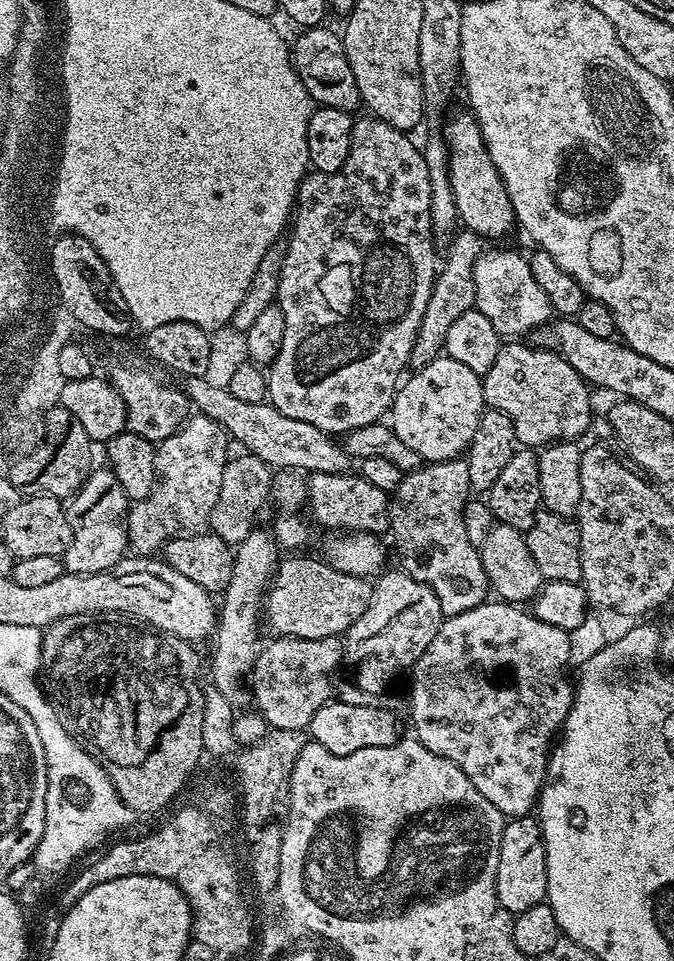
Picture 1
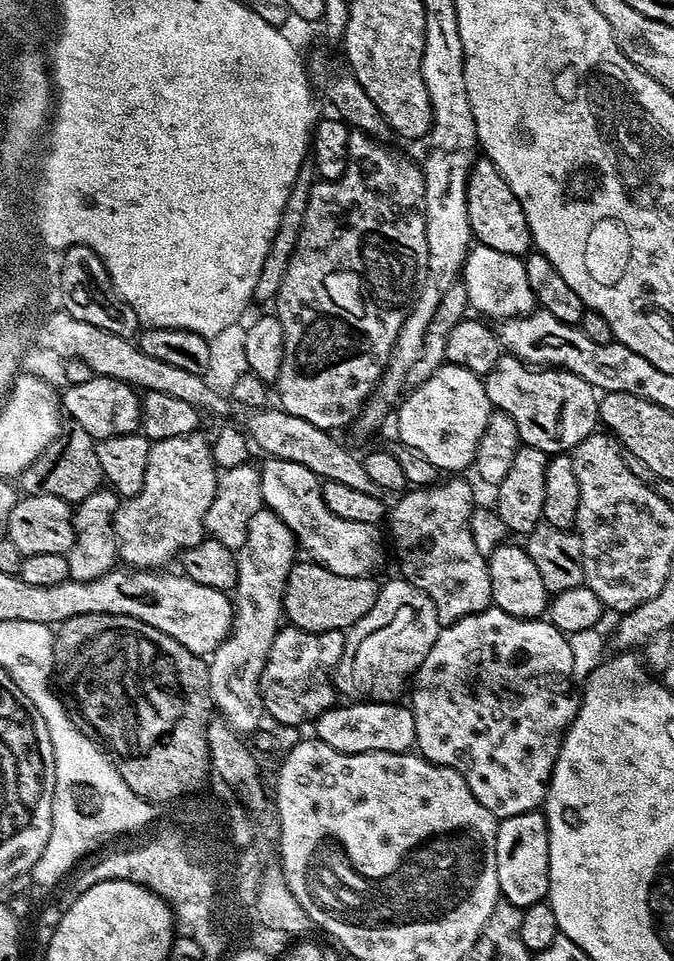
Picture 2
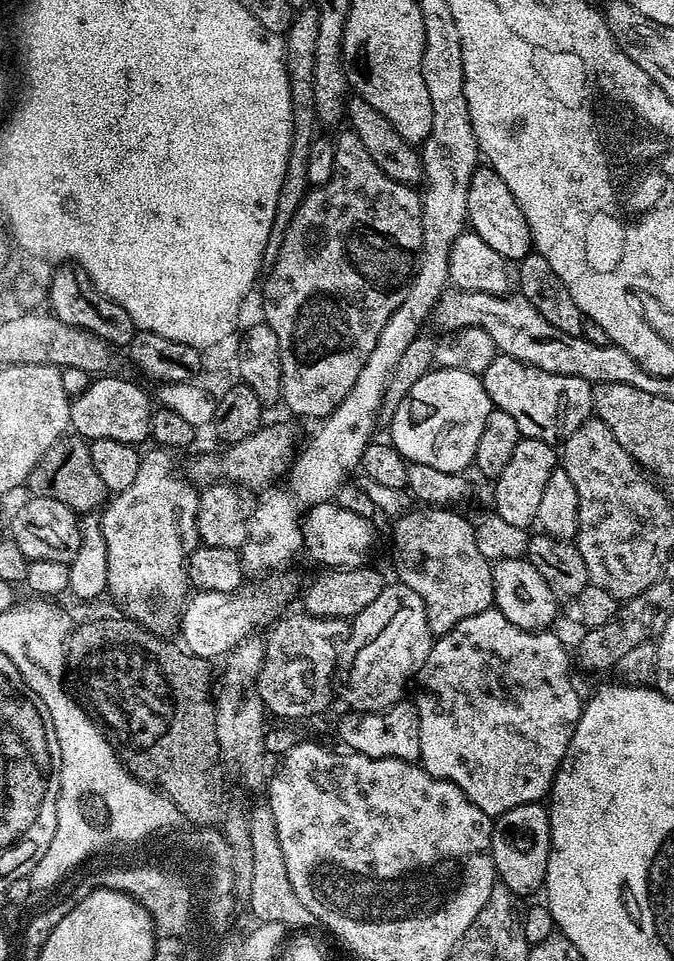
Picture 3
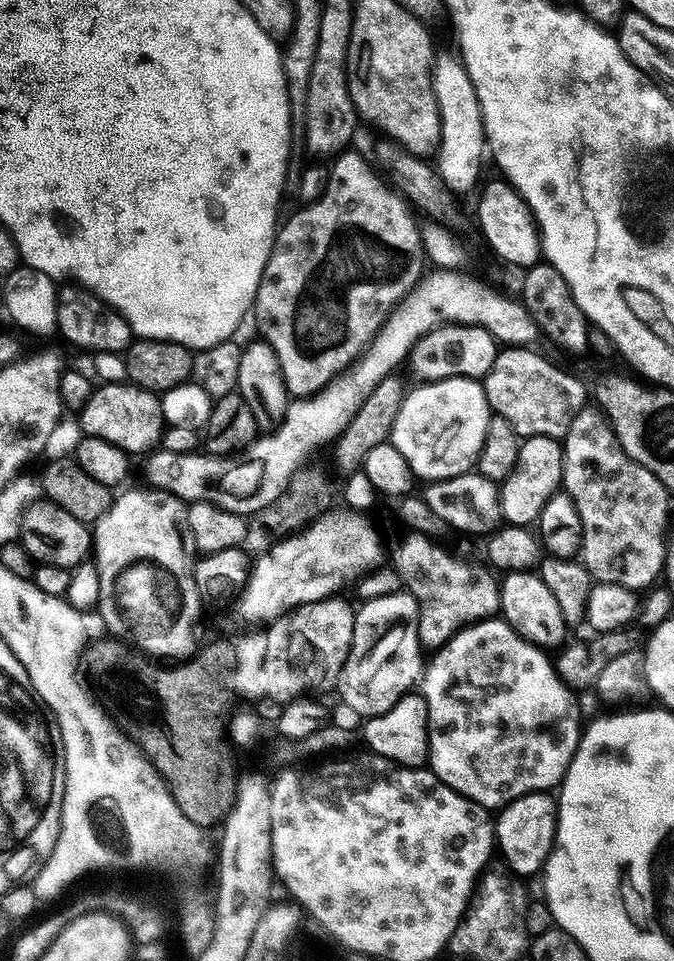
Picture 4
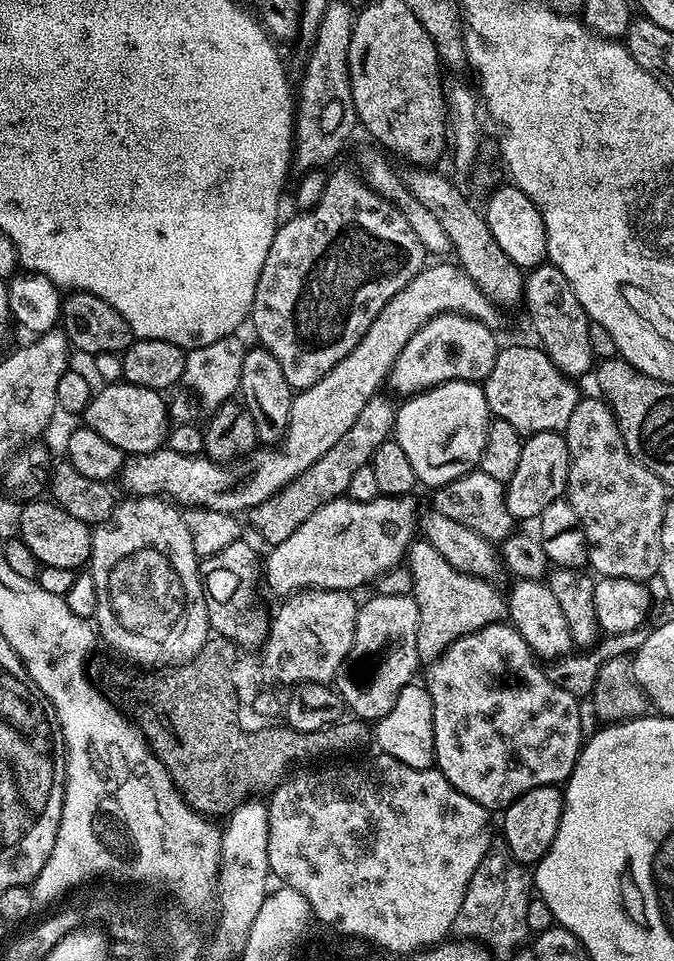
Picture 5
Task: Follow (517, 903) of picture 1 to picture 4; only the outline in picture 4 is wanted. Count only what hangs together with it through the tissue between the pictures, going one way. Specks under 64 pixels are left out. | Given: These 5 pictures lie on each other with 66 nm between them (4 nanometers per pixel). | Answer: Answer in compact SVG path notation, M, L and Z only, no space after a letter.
M531 792L499 809L494 820L494 844L504 855L507 871L517 877L532 876L543 869L556 843L558 800L548 792Z

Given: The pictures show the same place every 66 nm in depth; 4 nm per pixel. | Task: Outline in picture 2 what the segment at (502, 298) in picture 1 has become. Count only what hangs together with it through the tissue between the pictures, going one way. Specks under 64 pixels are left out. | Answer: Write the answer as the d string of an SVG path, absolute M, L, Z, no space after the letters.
M475 243L464 260L462 283L466 286L469 307L483 317L492 320L508 319L524 316L535 309L533 291L530 289L523 259L519 256L503 254L493 247Z

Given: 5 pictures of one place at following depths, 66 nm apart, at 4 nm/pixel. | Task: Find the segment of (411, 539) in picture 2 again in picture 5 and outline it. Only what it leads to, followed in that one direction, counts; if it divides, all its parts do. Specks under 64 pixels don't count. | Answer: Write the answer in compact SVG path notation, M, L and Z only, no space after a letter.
M423 538L412 543L406 553L406 567L413 578L412 599L418 606L416 615L416 655L421 661L435 662L443 656L452 643L466 634L474 634L491 624L501 623L508 615L508 601L495 587L495 583L489 582L483 576L471 576L468 572L459 572L430 542Z

